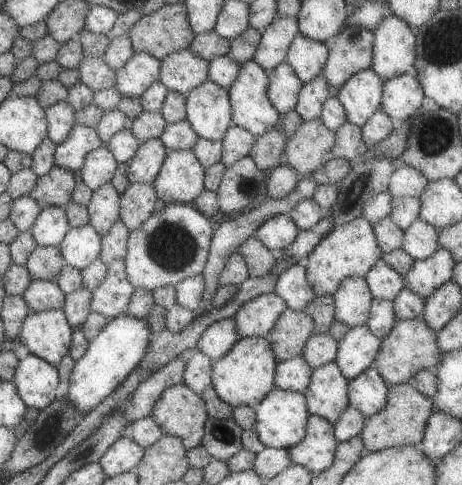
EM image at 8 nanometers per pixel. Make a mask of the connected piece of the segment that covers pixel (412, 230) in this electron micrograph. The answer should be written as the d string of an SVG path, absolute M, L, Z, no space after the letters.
M414 220L404 231L401 241L401 250L414 261L420 261L430 257L439 247L437 232L432 226Z

